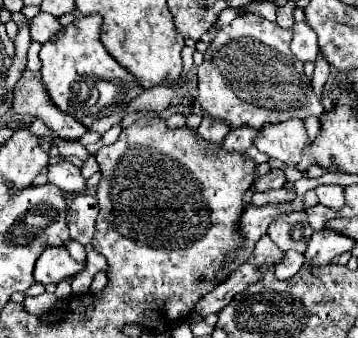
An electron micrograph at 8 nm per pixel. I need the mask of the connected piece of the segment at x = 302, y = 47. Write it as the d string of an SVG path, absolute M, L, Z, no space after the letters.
M304 21L292 25L292 43L290 43L290 49L292 49L294 57L300 59L302 63L316 61L316 55L318 55L316 33Z

